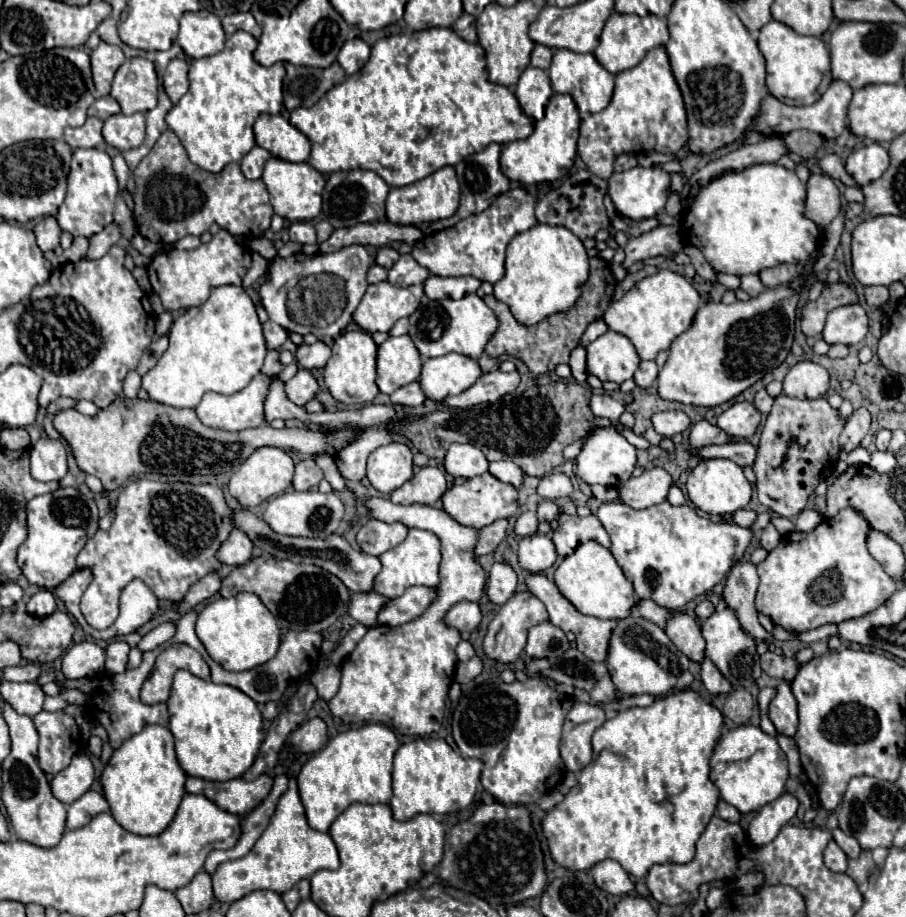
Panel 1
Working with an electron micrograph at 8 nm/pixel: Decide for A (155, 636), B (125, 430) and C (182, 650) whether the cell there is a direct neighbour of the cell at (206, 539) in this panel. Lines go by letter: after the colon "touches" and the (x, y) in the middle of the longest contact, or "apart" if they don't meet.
A: apart
B: touches (132, 479)
C: apart

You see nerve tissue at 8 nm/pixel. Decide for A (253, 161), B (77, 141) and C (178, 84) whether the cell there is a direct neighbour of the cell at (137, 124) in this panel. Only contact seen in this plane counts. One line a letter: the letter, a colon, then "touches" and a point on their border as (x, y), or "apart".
A: apart
B: touches (102, 133)
C: apart

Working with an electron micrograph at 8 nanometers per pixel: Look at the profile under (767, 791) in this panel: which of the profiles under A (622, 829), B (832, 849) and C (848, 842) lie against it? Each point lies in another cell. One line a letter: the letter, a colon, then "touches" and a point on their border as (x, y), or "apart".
A: touches (709, 766)
B: apart
C: apart

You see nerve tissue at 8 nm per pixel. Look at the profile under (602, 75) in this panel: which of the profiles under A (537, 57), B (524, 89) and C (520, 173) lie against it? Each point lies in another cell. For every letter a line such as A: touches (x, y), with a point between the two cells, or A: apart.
A: touches (551, 60)
B: touches (550, 81)
C: touches (572, 98)

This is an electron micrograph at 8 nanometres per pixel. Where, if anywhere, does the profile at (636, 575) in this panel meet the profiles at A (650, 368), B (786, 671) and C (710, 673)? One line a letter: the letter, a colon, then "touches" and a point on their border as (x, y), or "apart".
A: apart
B: apart
C: apart

